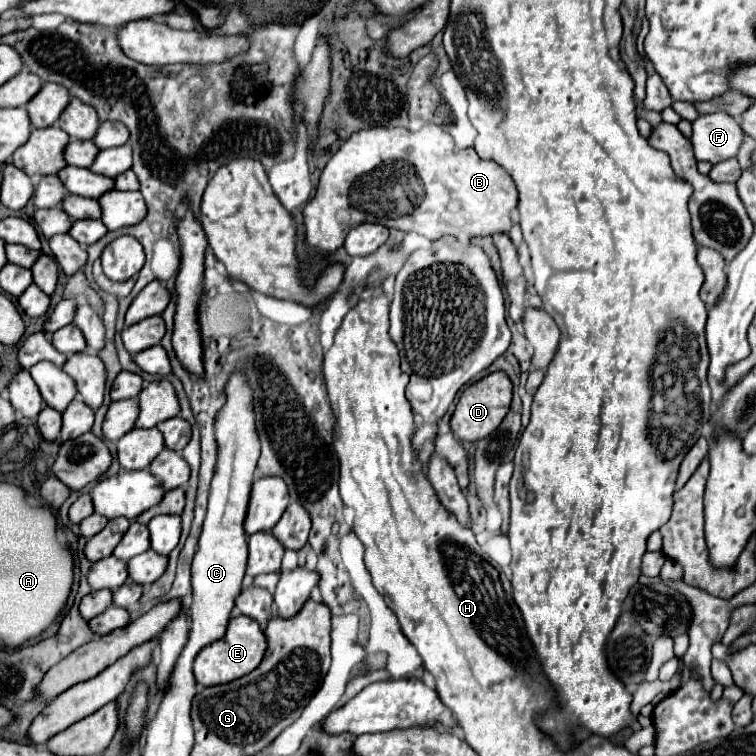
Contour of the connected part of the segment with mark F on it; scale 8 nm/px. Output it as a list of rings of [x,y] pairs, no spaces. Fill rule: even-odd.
[[[725,112],[705,114],[693,122],[691,144],[697,160],[717,164],[725,158],[733,158],[743,142],[741,126]]]

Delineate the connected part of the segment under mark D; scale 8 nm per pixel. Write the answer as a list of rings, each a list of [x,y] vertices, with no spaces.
[[[493,372],[477,382],[473,382],[469,388],[463,390],[455,412],[451,416],[451,432],[457,440],[463,442],[477,442],[481,438],[487,438],[505,418],[511,404],[511,380],[505,376],[505,372]]]

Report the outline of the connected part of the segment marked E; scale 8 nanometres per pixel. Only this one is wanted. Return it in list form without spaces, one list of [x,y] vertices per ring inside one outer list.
[[[239,616],[239,618],[231,618],[227,632],[221,640],[215,640],[213,644],[205,646],[193,664],[193,672],[195,672],[195,680],[203,686],[217,686],[217,684],[227,684],[235,678],[241,678],[245,674],[249,674],[251,670],[255,670],[263,658],[265,652],[265,636],[259,628],[259,624],[253,618],[247,616]]]

